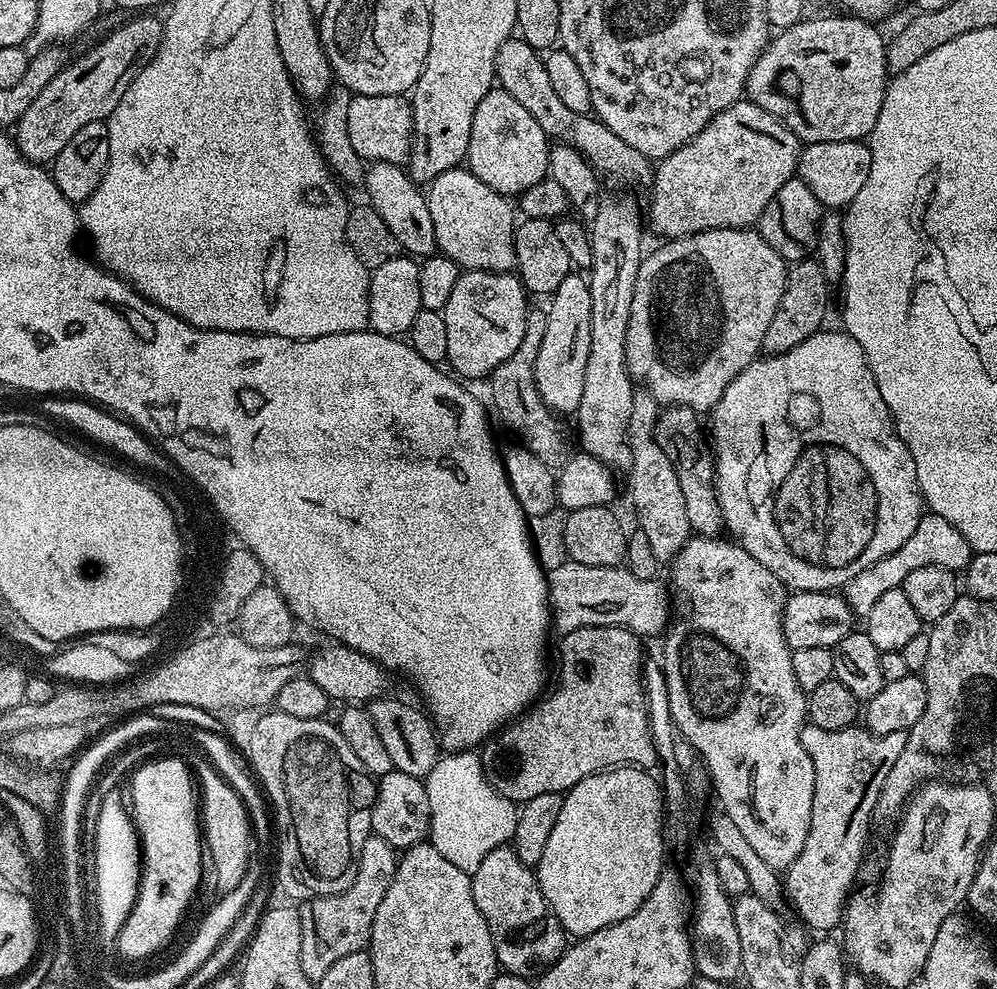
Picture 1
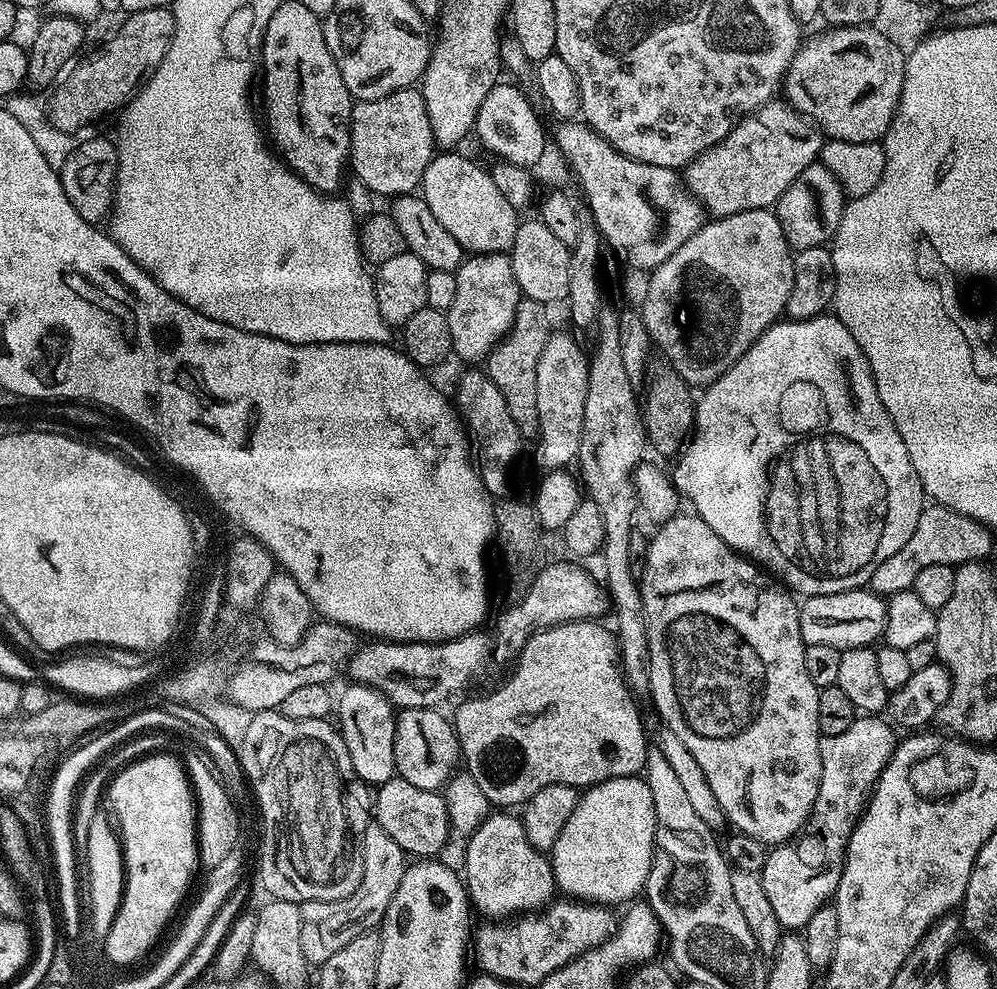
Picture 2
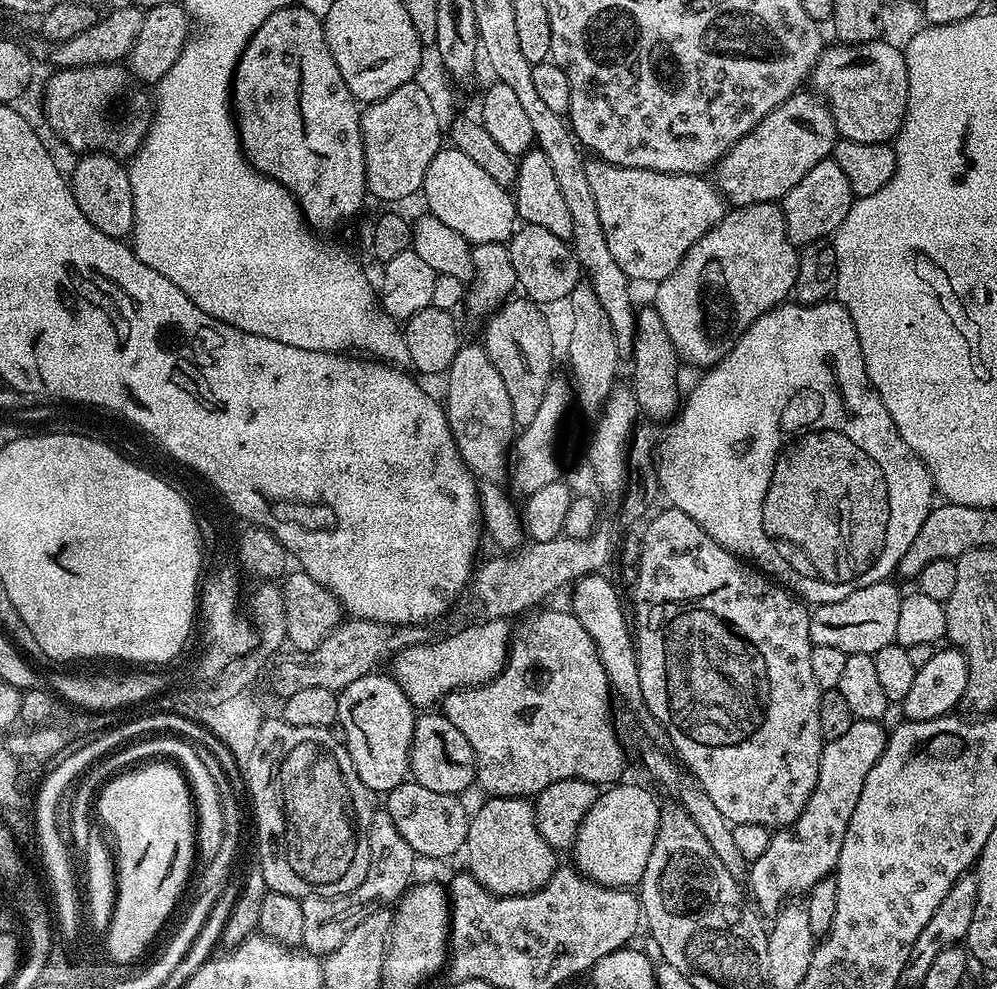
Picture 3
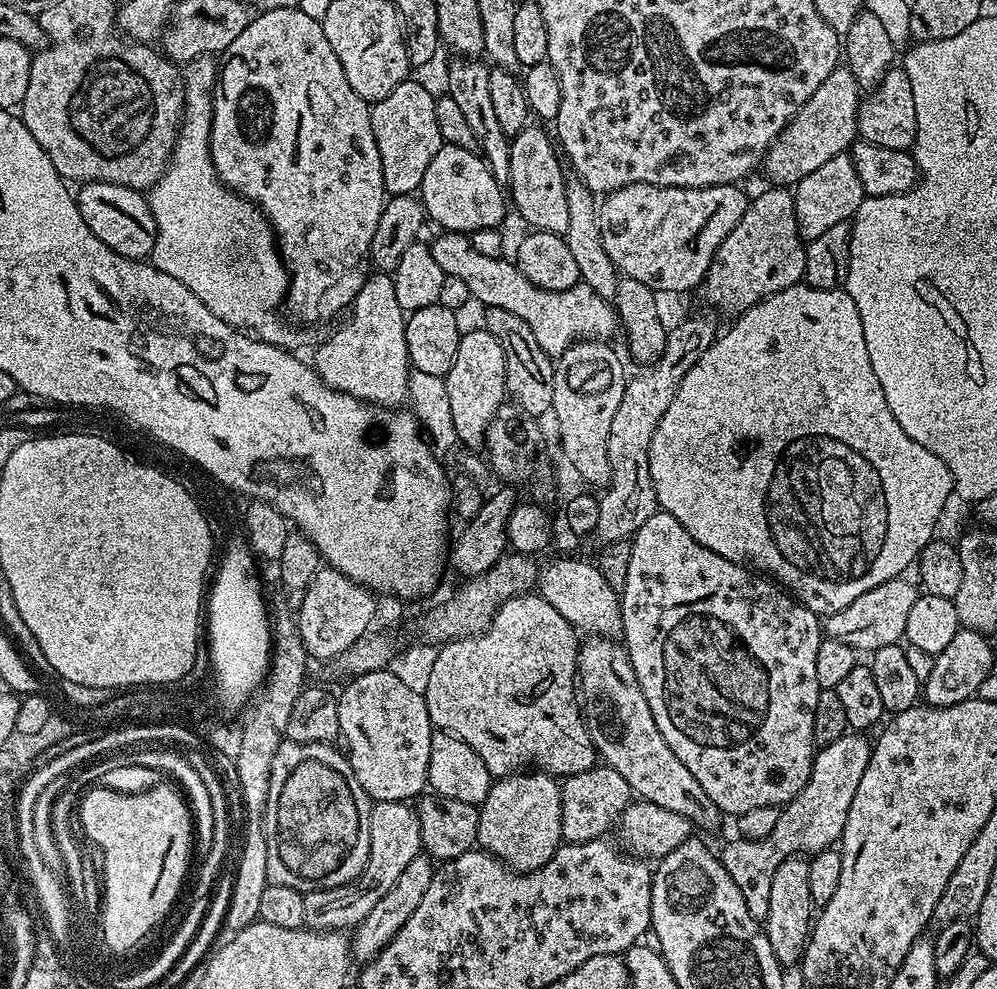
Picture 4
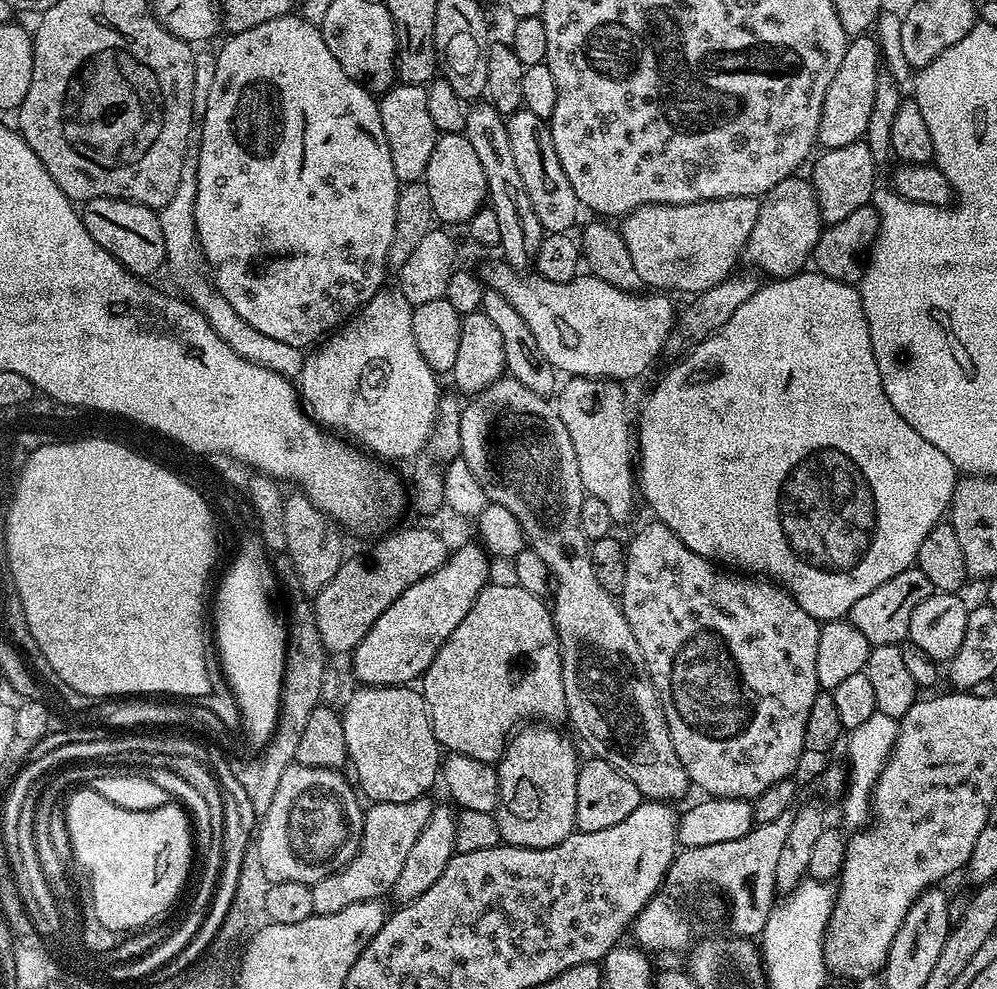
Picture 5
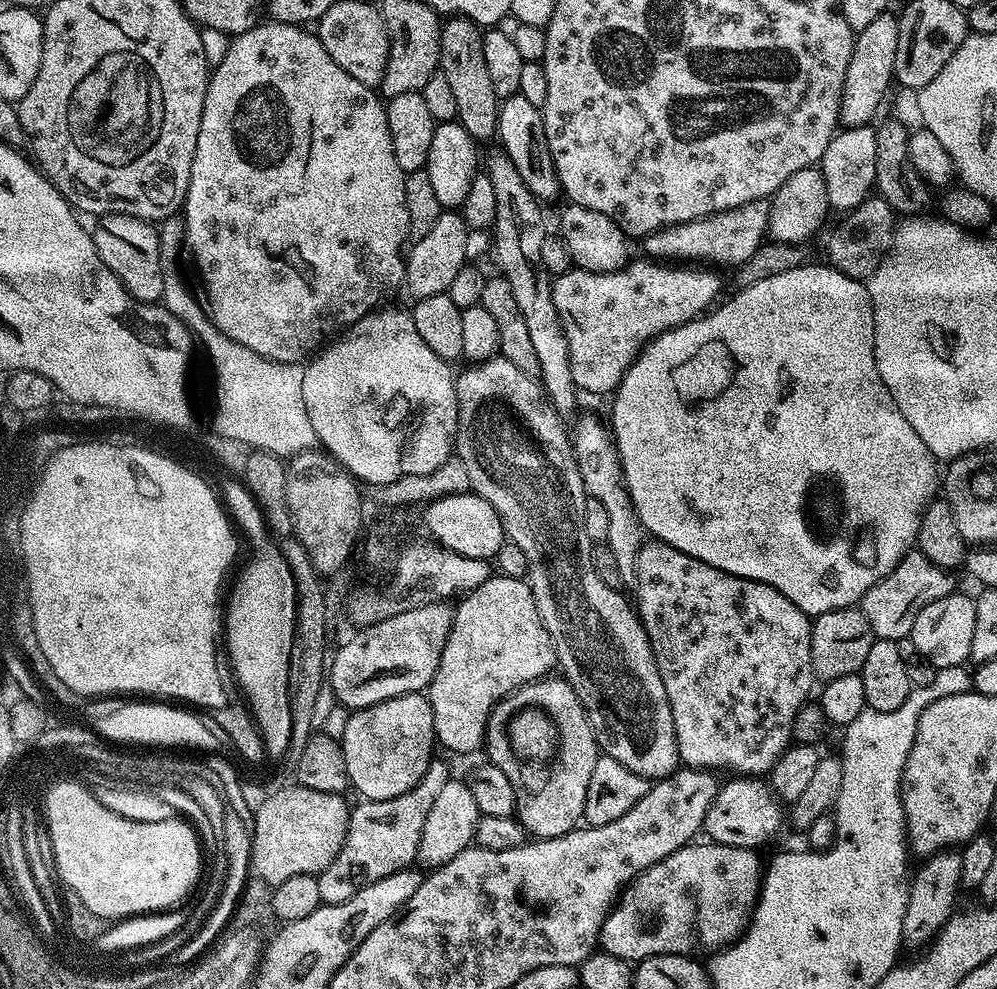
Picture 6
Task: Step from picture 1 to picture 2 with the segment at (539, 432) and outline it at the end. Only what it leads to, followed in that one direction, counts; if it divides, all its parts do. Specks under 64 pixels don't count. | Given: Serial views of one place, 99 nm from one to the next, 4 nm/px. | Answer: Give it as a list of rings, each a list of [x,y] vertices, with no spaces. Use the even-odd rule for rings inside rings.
[[[521,299],[518,310],[514,314],[512,328],[505,339],[501,340],[491,354],[486,357],[486,373],[494,386],[502,392],[506,407],[517,423],[518,430],[524,438],[535,437],[540,431],[538,426],[538,410],[536,409],[536,370],[538,358],[542,354],[542,346],[546,346],[548,337],[554,331],[552,320],[548,317],[549,305],[533,300]]]

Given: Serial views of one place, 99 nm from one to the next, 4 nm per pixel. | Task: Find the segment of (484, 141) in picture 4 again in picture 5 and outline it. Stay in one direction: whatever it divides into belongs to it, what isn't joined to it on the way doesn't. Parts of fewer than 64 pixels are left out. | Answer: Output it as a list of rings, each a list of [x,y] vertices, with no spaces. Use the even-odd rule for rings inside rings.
[[[473,103],[464,113],[462,134],[475,150],[482,165],[482,174],[486,174],[487,203],[494,214],[498,214],[498,226],[502,233],[498,248],[504,251],[503,263],[517,270],[531,269],[536,263],[538,246],[546,233],[542,222],[538,222],[538,214],[534,214],[534,206],[530,206],[530,194],[526,194],[526,185],[522,183],[518,166],[514,163],[514,150],[510,147],[505,117],[493,104]]]

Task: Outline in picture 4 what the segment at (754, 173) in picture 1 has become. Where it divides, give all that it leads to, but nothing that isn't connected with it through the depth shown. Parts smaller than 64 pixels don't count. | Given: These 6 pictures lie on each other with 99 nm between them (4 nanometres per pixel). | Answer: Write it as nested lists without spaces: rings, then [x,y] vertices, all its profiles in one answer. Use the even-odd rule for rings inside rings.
[[[847,66],[836,67],[830,78],[806,98],[780,138],[768,147],[766,168],[768,164],[768,176],[772,179],[769,181],[776,186],[794,186],[806,174],[814,174],[818,166],[830,162],[830,158],[845,155],[858,139],[856,116],[860,113],[861,99],[862,85],[855,72]]]

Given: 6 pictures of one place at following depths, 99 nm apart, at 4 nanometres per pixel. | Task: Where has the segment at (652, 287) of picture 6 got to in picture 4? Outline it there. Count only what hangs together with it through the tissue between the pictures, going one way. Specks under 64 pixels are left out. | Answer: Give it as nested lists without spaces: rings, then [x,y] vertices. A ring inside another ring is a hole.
[[[463,232],[439,233],[436,241],[431,241],[430,247],[434,254],[434,262],[442,266],[445,276],[462,278],[470,290],[472,300],[484,308],[501,308],[510,310],[510,314],[518,314],[522,322],[534,330],[534,338],[538,338],[538,346],[546,355],[559,358],[570,345],[583,339],[612,338],[618,332],[618,317],[615,307],[609,301],[603,300],[590,286],[583,282],[570,286],[570,290],[555,292],[542,290],[517,270],[511,259],[504,260],[500,256],[478,254],[474,250],[471,239]]]

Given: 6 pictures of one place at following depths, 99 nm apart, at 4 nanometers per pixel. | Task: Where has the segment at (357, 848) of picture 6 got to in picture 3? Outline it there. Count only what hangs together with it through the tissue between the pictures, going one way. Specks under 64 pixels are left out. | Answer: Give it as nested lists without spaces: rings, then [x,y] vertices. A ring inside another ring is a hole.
[[[380,810],[380,812],[373,814],[372,821],[368,824],[366,847],[368,849],[366,878],[362,878],[362,882],[354,890],[350,890],[350,894],[342,894],[341,896],[305,896],[300,900],[303,919],[303,951],[317,958],[329,956],[331,952],[338,950],[338,946],[342,946],[342,941],[346,939],[365,918],[370,918],[370,914],[374,914],[380,908],[395,905],[396,901],[408,891],[410,885],[413,883],[414,877],[412,877],[412,875],[415,874],[416,863],[418,863],[416,851],[412,849],[410,842],[406,842],[406,838],[402,838],[402,834],[398,834],[398,826],[394,826],[394,822],[390,818],[387,810]]]

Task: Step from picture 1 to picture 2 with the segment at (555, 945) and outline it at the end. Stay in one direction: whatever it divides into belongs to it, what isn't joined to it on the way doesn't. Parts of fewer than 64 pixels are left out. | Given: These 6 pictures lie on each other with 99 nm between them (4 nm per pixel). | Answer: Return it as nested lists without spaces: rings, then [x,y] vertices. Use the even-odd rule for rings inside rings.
[[[504,810],[497,813],[497,816],[490,814],[466,842],[462,879],[471,907],[479,915],[481,912],[488,916],[484,918],[504,922],[521,914],[539,913],[553,903],[555,896],[552,895],[557,895],[558,889],[552,861],[545,853],[530,846],[523,819]]]

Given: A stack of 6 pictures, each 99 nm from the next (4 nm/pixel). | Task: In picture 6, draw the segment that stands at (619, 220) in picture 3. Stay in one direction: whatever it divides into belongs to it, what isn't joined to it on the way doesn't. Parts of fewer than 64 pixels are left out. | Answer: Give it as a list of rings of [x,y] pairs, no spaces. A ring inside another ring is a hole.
[[[768,200],[746,202],[746,206],[734,206],[730,210],[716,212],[713,216],[703,216],[685,224],[671,224],[668,228],[659,228],[656,232],[651,232],[650,235],[643,237],[642,244],[649,252],[645,253],[656,262],[696,262],[692,260],[701,260],[704,263],[701,265],[704,266],[735,270],[746,262],[746,258],[750,258],[750,254],[758,251],[761,244],[765,243],[766,237],[769,235],[768,219],[771,209],[771,203]]]

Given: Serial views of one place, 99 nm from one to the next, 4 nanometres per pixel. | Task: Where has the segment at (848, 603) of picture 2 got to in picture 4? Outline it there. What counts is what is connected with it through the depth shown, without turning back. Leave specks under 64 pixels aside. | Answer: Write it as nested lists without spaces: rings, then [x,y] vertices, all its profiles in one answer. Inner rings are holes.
[[[908,578],[882,582],[874,586],[874,590],[866,590],[866,594],[854,598],[854,602],[846,606],[846,610],[838,610],[827,616],[822,624],[827,639],[846,642],[860,654],[864,652],[871,654],[877,652],[882,646],[900,644],[904,640],[910,609],[914,607],[918,595],[917,585],[913,581],[912,585],[910,581],[904,579]]]

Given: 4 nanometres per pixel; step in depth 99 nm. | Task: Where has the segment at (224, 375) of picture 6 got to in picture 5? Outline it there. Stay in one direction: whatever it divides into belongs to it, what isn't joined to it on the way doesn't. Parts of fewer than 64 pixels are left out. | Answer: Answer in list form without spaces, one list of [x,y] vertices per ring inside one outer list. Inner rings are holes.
[[[185,169],[180,173],[178,187],[174,190],[174,195],[167,202],[166,206],[158,210],[159,225],[162,229],[165,267],[174,283],[178,284],[186,293],[185,297],[189,303],[195,305],[197,309],[211,324],[224,342],[231,346],[234,351],[247,360],[254,361],[265,368],[270,368],[276,373],[281,373],[289,378],[299,377],[301,368],[304,365],[306,356],[303,349],[296,346],[289,346],[286,342],[279,342],[278,339],[269,338],[266,334],[261,334],[258,330],[250,326],[235,313],[230,302],[226,301],[215,285],[202,276],[198,269],[194,268],[196,256],[198,260],[198,241],[196,239],[196,219],[194,210],[196,209],[197,198],[197,178],[190,175]]]

